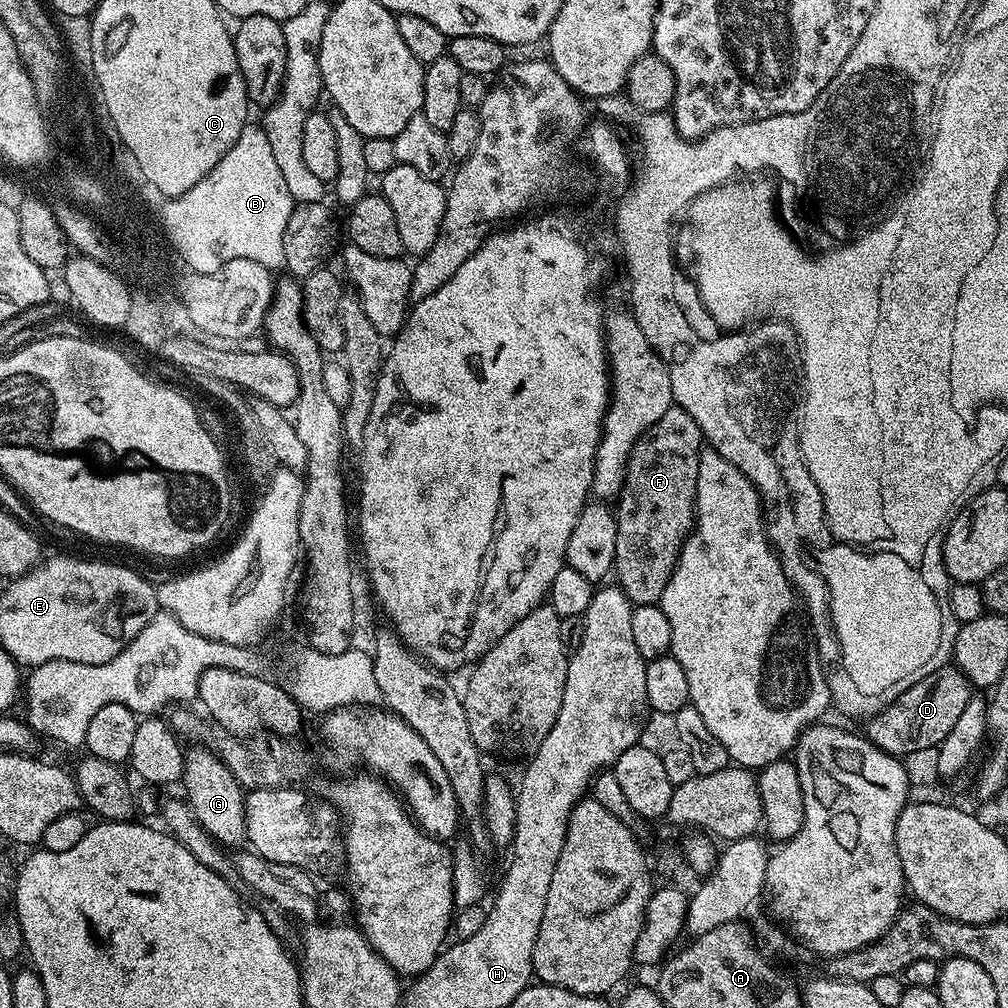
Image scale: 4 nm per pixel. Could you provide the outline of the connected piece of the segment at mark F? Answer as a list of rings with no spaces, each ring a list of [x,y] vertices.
[[[671,407],[636,439],[628,455],[624,486],[615,505],[618,542],[614,576],[633,606],[659,604],[684,542],[696,523],[696,487],[702,437],[686,410]]]

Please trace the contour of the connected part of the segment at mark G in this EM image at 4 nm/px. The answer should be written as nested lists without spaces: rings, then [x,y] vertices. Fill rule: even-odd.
[[[207,746],[188,748],[184,758],[183,795],[194,810],[194,818],[208,831],[213,840],[221,846],[245,843],[248,835],[246,810],[244,809],[245,789],[234,778],[234,774],[225,766],[215,752]]]

